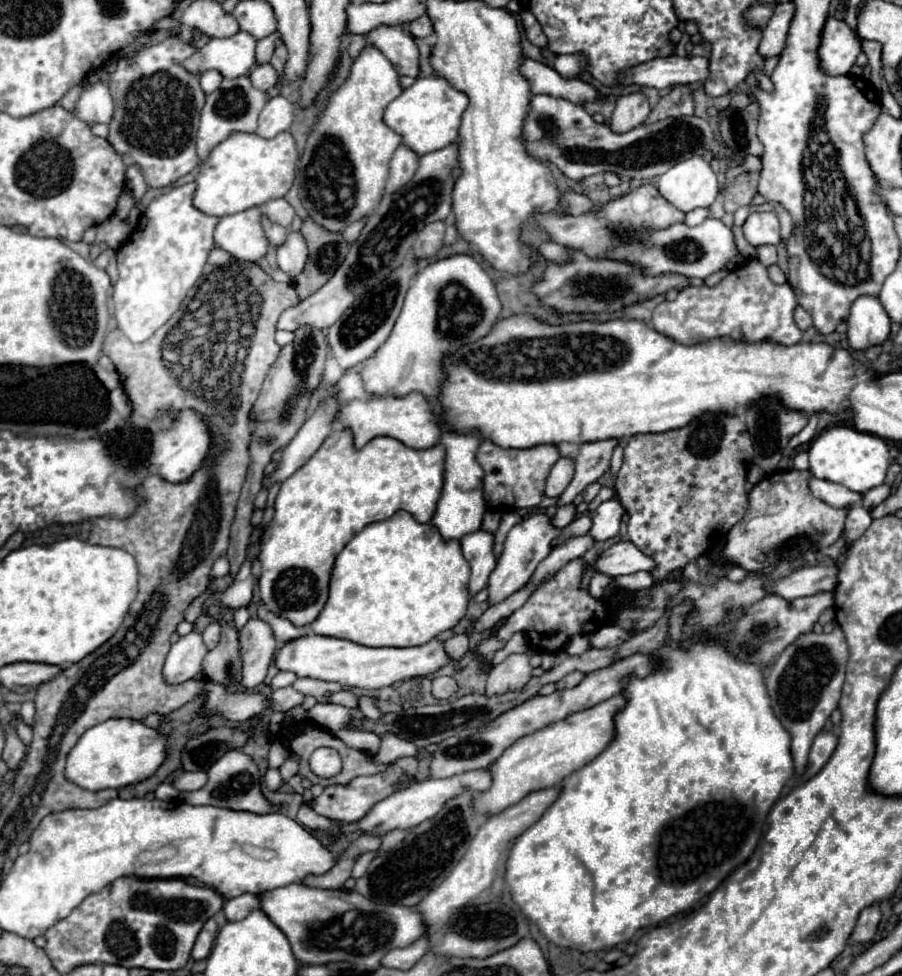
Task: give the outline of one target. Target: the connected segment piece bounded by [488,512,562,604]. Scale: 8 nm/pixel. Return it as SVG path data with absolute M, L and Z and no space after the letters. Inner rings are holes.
M538 512L538 514L522 518L522 522L518 522L510 530L510 534L506 538L506 544L504 544L504 552L502 552L502 556L498 560L498 566L490 574L490 582L488 582L488 600L490 600L490 604L502 602L510 594L520 590L530 580L536 566L552 552L552 548L554 548L552 540L558 538L560 534L562 534L562 528L556 528L552 524L552 518L546 516L546 514Z

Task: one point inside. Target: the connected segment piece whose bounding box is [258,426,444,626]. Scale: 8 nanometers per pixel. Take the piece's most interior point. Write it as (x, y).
(340, 489)

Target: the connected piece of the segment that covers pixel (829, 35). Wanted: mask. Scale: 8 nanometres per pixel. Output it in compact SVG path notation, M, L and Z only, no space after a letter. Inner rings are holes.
M830 16L822 32L822 48L818 50L824 72L830 76L848 74L850 68L856 64L860 52L862 40L858 32L844 20L836 20L834 16Z

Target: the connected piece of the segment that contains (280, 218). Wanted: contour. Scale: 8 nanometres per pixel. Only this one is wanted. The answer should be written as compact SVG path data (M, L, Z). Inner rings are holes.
M278 198L278 200L270 200L264 204L264 214L274 220L276 224L284 226L284 228L290 228L292 226L292 218L294 218L294 208L284 200L284 198Z

